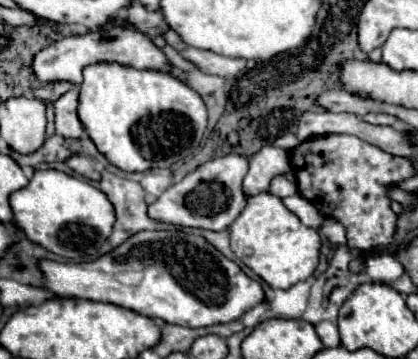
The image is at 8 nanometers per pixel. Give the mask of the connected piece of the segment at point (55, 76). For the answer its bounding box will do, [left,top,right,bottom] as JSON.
[32,25,170,83]

